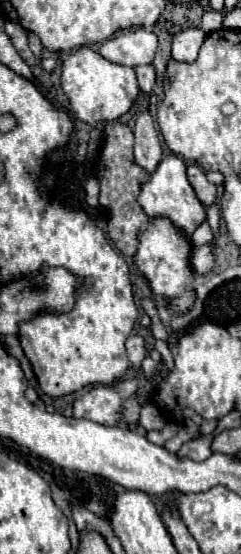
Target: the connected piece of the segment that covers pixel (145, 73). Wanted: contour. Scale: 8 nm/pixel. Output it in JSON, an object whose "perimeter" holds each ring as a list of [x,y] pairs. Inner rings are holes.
{"perimeter":[[[146,64],[146,66],[136,66],[134,70],[136,70],[136,78],[138,78],[140,90],[142,90],[142,92],[150,92],[152,86],[154,86],[154,80],[156,80],[154,68],[152,68],[150,64]]]}

